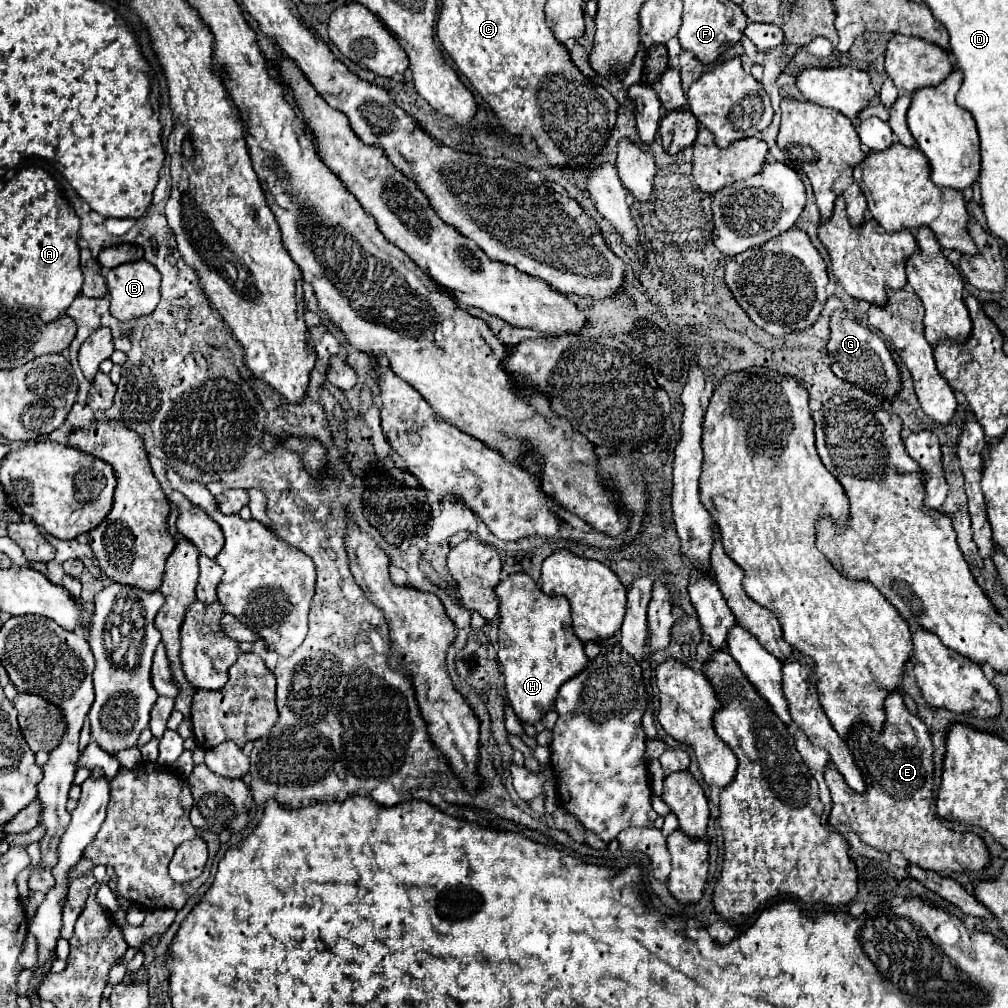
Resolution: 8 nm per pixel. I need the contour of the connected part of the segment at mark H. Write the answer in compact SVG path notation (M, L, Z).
M510 574L504 582L498 584L496 594L500 600L498 662L502 664L506 698L522 724L536 724L554 706L558 688L566 680L576 676L576 672L582 672L586 668L588 658L584 654L584 644L574 636L568 600L564 596L546 596L528 574Z

